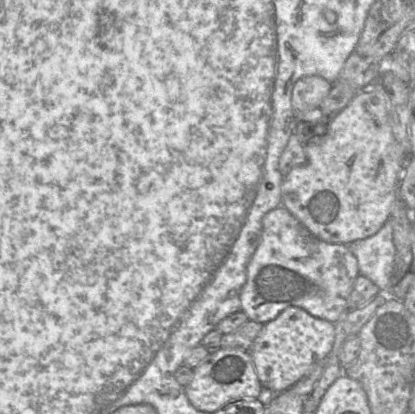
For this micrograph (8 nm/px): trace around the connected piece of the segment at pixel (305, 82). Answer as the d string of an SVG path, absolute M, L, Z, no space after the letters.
M308 75L300 78L292 92L292 107L295 116L302 120L303 116L319 107L329 94L333 84L321 76Z

